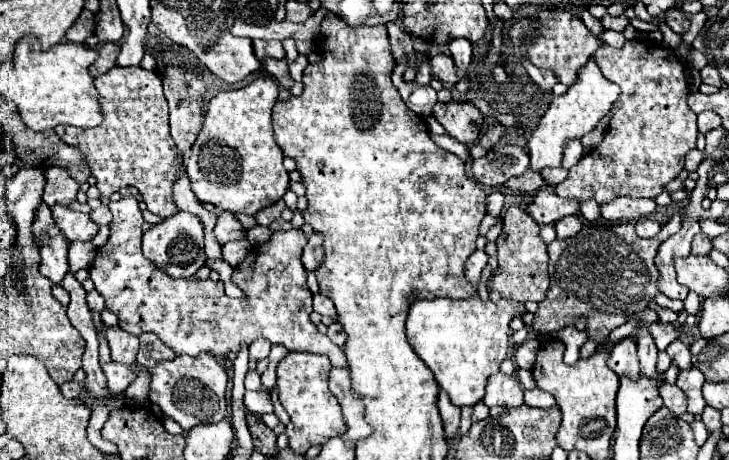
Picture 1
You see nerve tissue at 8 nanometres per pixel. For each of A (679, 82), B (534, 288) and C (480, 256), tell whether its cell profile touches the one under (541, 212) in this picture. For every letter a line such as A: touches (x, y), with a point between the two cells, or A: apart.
A: touches (564, 197)
B: touches (531, 216)
C: apart

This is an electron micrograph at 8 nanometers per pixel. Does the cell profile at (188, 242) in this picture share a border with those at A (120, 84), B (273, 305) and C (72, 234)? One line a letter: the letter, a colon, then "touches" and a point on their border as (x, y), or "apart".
A: touches (171, 216)
B: touches (157, 265)
C: apart

